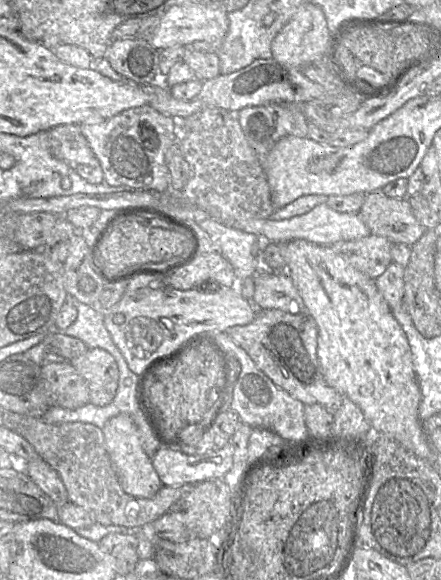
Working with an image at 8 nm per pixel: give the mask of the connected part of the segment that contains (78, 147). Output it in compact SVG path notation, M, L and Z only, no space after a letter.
M66 124L49 130L51 151L66 162L80 177L100 184L104 176L98 159L81 133L80 125Z

